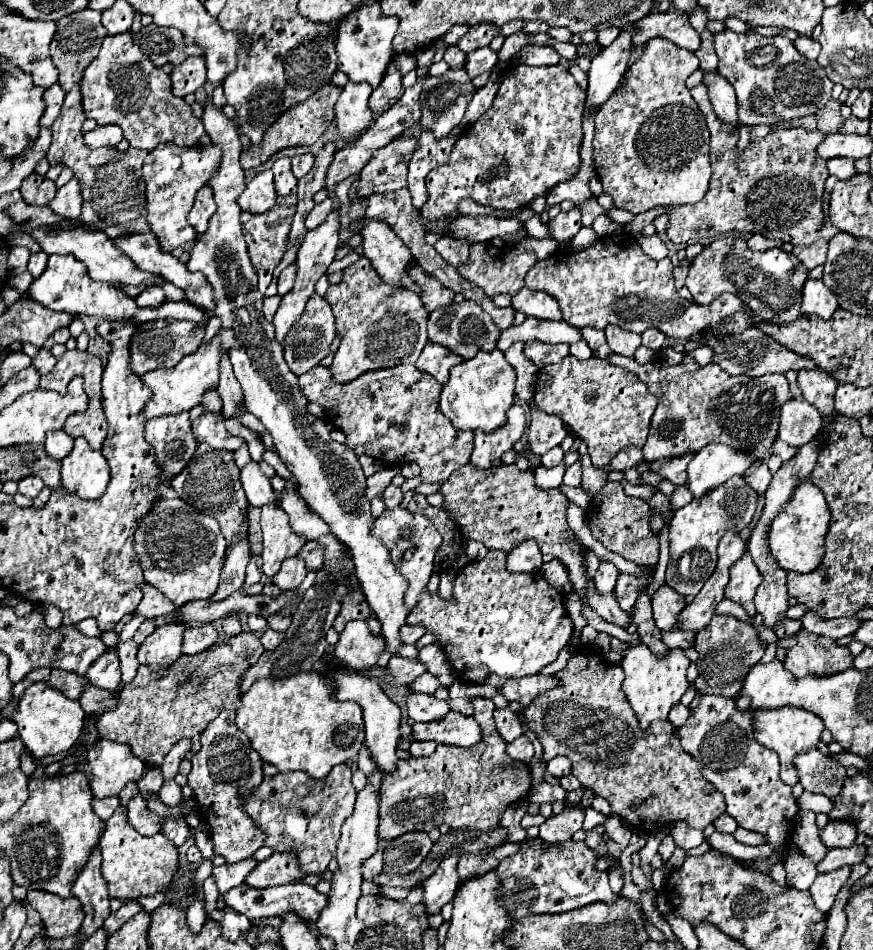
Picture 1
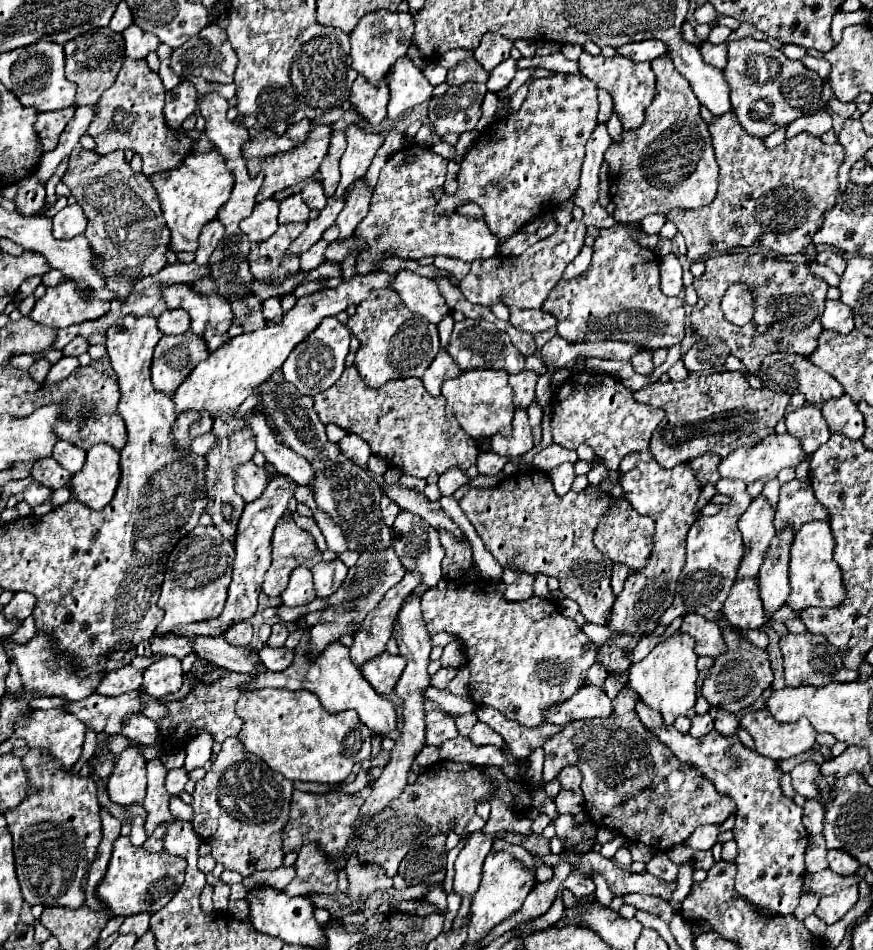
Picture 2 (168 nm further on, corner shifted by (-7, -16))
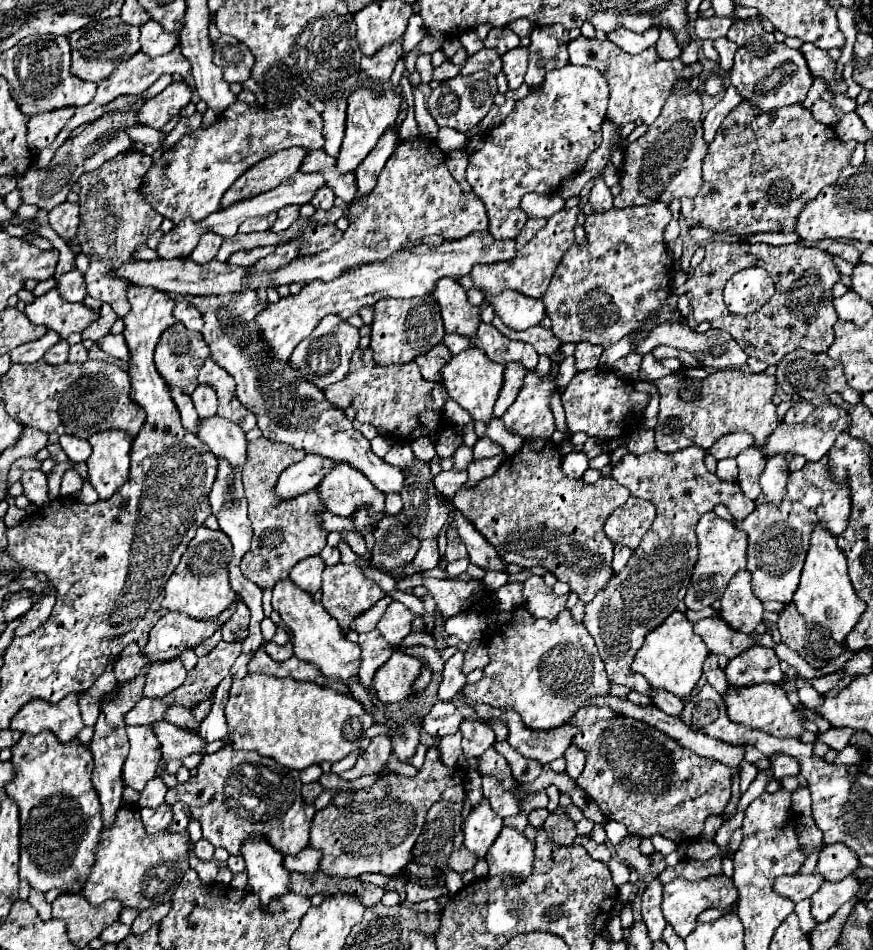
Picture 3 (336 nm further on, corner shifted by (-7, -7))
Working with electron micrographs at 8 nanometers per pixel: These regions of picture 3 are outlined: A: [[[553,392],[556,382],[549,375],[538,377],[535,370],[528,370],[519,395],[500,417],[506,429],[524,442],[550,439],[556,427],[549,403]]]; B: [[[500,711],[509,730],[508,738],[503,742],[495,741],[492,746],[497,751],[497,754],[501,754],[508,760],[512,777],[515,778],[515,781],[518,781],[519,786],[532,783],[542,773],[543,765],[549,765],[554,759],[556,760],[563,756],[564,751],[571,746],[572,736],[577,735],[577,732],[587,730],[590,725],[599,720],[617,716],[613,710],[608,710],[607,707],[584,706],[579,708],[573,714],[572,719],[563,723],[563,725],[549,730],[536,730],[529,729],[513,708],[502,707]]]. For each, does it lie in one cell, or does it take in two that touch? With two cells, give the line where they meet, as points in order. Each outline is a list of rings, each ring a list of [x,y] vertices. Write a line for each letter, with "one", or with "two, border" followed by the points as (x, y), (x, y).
A: one
B: two, border (507, 740), (518, 752), (543, 764)

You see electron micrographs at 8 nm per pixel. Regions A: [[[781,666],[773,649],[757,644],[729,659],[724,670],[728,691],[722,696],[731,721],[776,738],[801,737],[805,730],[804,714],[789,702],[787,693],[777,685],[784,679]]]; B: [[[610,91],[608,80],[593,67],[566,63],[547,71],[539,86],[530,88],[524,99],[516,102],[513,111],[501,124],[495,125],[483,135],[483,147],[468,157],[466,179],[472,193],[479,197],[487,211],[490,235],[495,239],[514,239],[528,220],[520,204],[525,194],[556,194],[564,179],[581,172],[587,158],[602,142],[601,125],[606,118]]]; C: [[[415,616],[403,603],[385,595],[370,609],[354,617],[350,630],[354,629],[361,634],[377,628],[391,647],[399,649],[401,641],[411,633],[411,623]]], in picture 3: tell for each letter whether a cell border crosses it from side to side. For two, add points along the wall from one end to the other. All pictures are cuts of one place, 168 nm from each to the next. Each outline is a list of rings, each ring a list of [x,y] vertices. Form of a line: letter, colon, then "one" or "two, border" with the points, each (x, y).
A: two, border (776, 684), (762, 682), (749, 686), (728, 686)
B: one
C: two, border (394, 600), (386, 607), (376, 627)

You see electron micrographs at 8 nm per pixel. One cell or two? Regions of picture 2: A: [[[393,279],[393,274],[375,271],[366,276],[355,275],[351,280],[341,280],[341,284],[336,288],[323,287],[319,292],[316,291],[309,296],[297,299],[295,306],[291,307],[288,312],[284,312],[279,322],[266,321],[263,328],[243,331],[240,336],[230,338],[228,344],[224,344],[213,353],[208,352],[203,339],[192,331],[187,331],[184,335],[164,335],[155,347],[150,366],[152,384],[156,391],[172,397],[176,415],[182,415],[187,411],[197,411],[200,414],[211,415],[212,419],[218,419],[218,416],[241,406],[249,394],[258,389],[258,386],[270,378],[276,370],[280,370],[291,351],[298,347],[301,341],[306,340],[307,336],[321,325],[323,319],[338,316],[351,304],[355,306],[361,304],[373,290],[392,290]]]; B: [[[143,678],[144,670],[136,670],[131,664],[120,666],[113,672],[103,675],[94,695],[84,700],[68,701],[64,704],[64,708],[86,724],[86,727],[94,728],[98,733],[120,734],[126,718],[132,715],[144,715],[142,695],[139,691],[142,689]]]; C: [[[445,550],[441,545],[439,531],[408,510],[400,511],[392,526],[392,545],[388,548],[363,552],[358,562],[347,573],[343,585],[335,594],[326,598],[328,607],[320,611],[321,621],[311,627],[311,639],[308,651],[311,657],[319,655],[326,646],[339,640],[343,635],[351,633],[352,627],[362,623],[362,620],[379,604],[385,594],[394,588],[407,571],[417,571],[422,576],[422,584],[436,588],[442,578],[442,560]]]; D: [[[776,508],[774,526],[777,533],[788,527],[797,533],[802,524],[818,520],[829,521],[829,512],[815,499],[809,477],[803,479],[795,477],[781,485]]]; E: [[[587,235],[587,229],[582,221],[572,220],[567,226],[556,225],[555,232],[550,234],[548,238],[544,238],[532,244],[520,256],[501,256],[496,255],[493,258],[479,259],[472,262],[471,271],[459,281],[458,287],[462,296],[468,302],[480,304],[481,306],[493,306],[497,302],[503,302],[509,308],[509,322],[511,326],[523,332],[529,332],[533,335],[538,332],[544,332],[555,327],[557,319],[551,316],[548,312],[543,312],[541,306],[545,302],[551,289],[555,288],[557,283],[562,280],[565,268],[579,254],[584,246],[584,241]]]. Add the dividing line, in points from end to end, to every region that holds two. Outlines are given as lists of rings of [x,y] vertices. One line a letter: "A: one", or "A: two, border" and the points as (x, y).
A: two, border (210, 353), (188, 374), (170, 395)
B: two, border (138, 690), (134, 689), (112, 696), (96, 692)
C: two, border (393, 545), (394, 552), (407, 570)
D: one
E: two, border (510, 309), (512, 307), (539, 309)

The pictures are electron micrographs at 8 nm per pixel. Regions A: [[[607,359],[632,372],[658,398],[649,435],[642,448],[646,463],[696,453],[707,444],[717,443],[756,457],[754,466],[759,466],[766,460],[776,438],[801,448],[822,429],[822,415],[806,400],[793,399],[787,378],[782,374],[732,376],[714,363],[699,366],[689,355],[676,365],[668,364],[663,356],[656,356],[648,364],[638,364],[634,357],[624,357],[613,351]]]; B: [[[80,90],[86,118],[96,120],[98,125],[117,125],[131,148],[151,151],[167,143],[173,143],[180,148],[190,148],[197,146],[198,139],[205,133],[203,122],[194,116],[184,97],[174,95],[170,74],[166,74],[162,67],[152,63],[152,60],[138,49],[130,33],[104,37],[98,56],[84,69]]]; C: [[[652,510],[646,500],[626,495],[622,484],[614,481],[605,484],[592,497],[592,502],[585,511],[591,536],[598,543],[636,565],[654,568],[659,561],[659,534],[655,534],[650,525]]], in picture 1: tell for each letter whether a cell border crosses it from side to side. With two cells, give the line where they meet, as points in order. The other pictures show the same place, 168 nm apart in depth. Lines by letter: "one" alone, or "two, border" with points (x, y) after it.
A: two, border (793, 399), (786, 401), (780, 407), (777, 437)
B: one
C: one

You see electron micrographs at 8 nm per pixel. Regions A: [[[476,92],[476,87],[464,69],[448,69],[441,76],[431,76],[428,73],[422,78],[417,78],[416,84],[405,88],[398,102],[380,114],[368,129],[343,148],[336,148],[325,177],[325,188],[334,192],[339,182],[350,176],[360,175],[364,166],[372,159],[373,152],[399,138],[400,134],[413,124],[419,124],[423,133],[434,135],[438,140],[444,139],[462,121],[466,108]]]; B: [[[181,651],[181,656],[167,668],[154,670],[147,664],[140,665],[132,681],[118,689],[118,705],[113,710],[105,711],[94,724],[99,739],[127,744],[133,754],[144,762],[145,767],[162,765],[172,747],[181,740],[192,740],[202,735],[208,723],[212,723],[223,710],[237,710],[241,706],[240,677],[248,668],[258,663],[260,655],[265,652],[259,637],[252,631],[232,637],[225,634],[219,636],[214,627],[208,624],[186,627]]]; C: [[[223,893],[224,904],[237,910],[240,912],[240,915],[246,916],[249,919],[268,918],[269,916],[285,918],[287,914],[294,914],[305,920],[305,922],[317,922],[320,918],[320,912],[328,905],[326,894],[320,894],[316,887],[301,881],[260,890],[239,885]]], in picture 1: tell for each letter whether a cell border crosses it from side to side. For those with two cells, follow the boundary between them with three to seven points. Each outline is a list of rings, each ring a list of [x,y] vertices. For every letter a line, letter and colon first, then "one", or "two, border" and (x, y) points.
A: two, border (430, 76), (421, 85), (418, 96), (420, 114), (417, 122)
B: two, border (219, 636), (210, 645), (197, 653), (183, 653)
C: one

